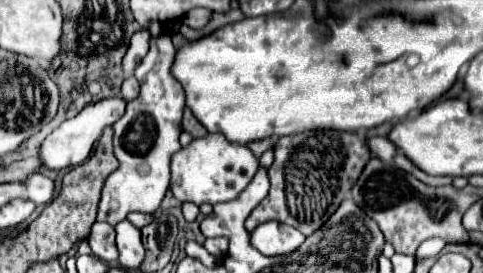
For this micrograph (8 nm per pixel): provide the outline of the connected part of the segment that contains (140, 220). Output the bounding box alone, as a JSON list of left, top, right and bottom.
[127,212,154,229]

